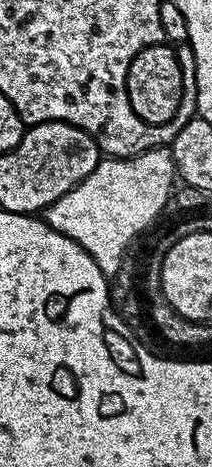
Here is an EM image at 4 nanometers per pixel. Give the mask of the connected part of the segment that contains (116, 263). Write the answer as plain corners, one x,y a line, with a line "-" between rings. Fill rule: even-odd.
158,148
133,158
102,157
101,161
71,192
59,196
45,211
45,222
63,232
99,264
106,279
117,277
120,265
130,253
129,245
170,205
174,193
175,167
168,149

